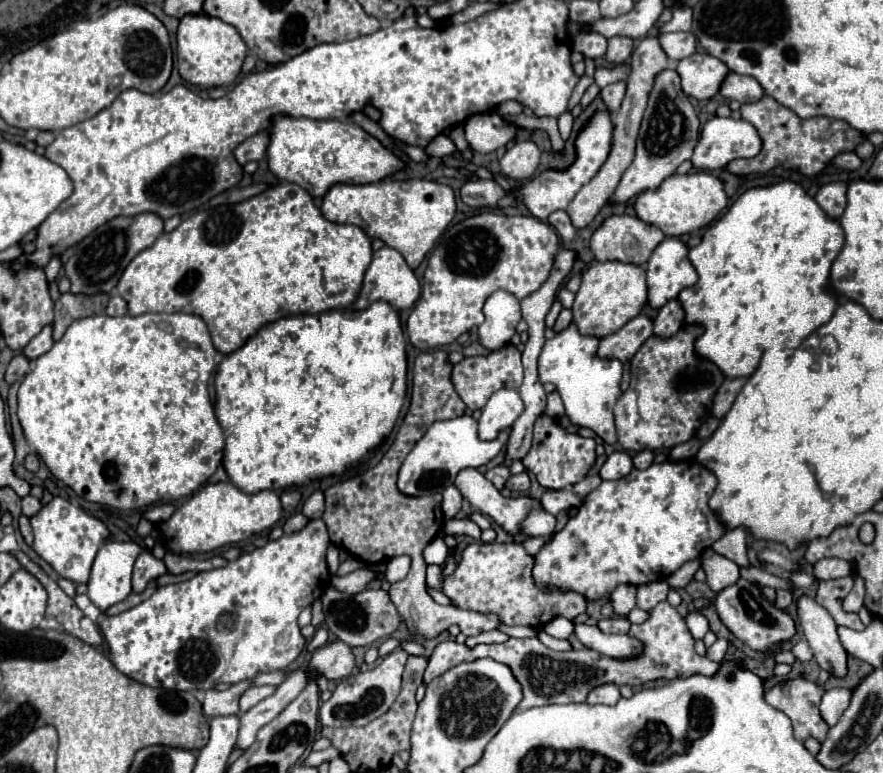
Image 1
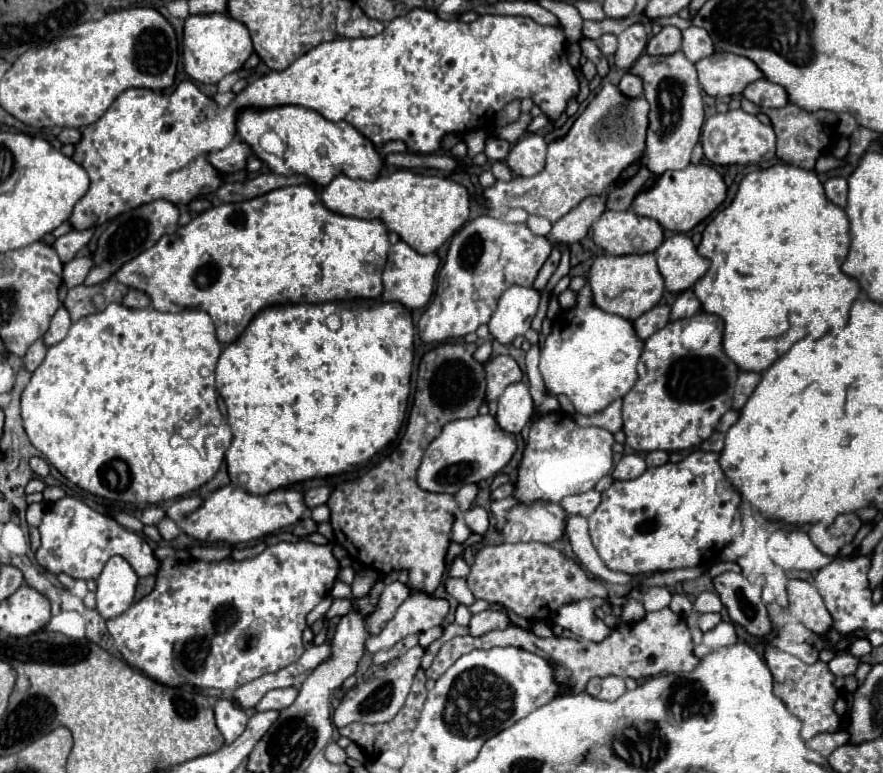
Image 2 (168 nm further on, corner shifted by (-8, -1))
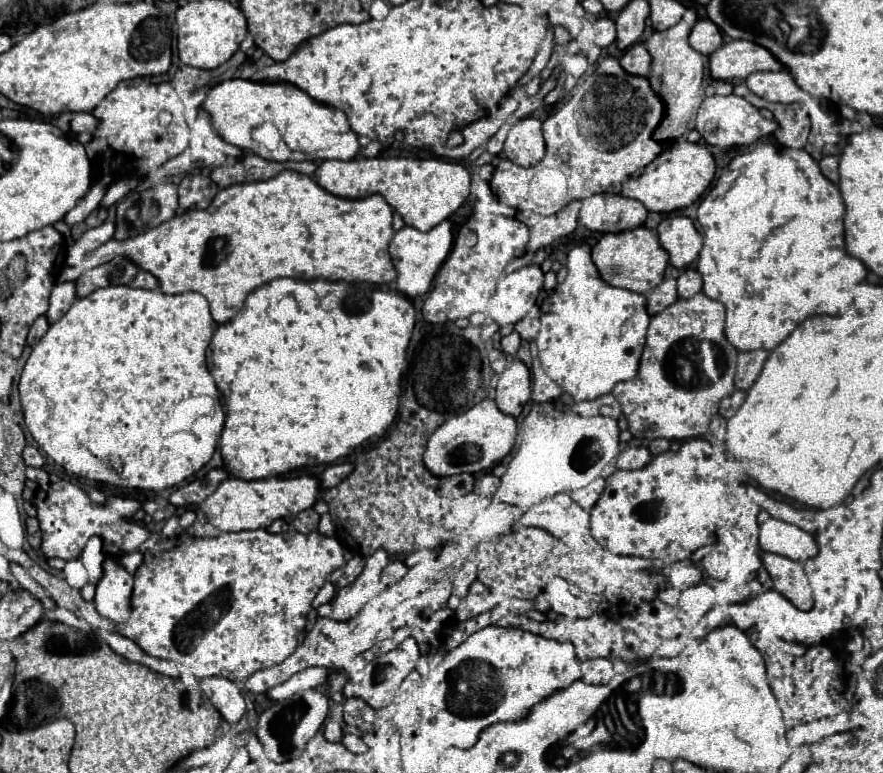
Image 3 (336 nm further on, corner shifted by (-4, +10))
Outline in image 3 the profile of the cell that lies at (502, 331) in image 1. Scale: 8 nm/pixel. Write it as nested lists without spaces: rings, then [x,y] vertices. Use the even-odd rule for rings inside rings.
[[[535,265],[503,273],[497,283],[497,293],[491,297],[487,305],[487,315],[499,327],[515,325],[535,305],[541,287],[543,287],[543,273]]]

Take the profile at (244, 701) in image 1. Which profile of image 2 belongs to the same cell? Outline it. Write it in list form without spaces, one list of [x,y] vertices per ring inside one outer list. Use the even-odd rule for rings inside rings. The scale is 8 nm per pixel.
[[[283,688],[283,690],[271,690],[263,696],[263,700],[255,706],[257,712],[265,712],[265,710],[283,710],[287,706],[291,706],[297,698],[299,690],[297,688]]]

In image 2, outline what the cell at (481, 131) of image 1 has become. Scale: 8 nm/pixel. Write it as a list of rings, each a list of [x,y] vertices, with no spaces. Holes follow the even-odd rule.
[[[489,138],[487,140],[487,146],[485,146],[485,154],[489,160],[505,160],[507,154],[511,150],[511,144],[505,142],[505,140],[495,140],[495,138]]]

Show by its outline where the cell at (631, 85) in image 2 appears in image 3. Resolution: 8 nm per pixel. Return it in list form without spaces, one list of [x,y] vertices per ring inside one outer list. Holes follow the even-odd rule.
[[[639,43],[639,45],[629,47],[629,49],[621,55],[619,63],[621,63],[621,67],[623,67],[629,75],[643,75],[643,77],[645,77],[647,71],[649,71],[651,57],[647,55],[647,49],[643,47],[643,43]]]

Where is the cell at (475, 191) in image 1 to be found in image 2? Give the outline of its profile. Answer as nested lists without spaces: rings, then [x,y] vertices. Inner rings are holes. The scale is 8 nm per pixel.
[[[605,82],[599,88],[599,92],[593,96],[593,100],[587,104],[587,108],[573,122],[569,132],[563,138],[557,138],[557,140],[553,140],[549,144],[549,148],[547,148],[547,164],[543,168],[543,172],[539,172],[537,176],[531,176],[531,178],[513,176],[509,182],[497,182],[493,188],[485,190],[485,198],[499,198],[499,196],[505,194],[505,206],[509,206],[509,208],[523,208],[529,214],[545,216],[551,222],[557,222],[559,218],[563,218],[571,208],[575,208],[587,196],[605,196],[605,206],[609,210],[627,210],[631,206],[635,194],[651,178],[651,172],[643,164],[639,168],[639,174],[635,174],[631,178],[625,178],[619,184],[621,172],[625,168],[629,168],[631,164],[635,164],[637,160],[643,160],[643,156],[645,156],[647,126],[649,126],[649,106],[647,106],[647,100],[645,98],[627,98],[625,94],[621,94],[621,90],[615,84]],[[547,190],[551,190],[551,206],[545,204],[545,192]]]

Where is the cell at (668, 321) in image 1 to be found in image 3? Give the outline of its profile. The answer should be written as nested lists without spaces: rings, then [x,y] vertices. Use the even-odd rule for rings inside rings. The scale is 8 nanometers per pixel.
[[[687,269],[677,279],[677,293],[681,299],[689,299],[701,291],[701,275],[695,269]]]

